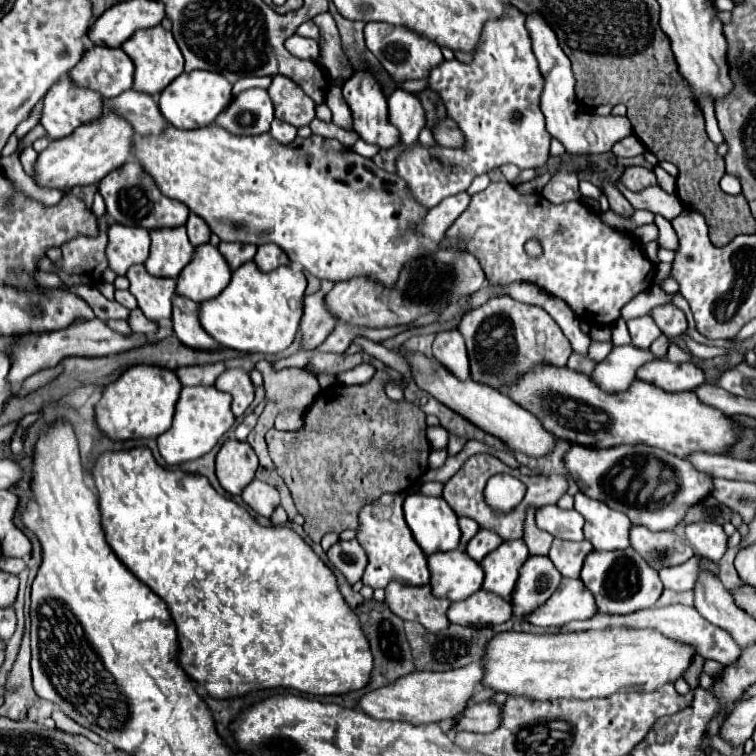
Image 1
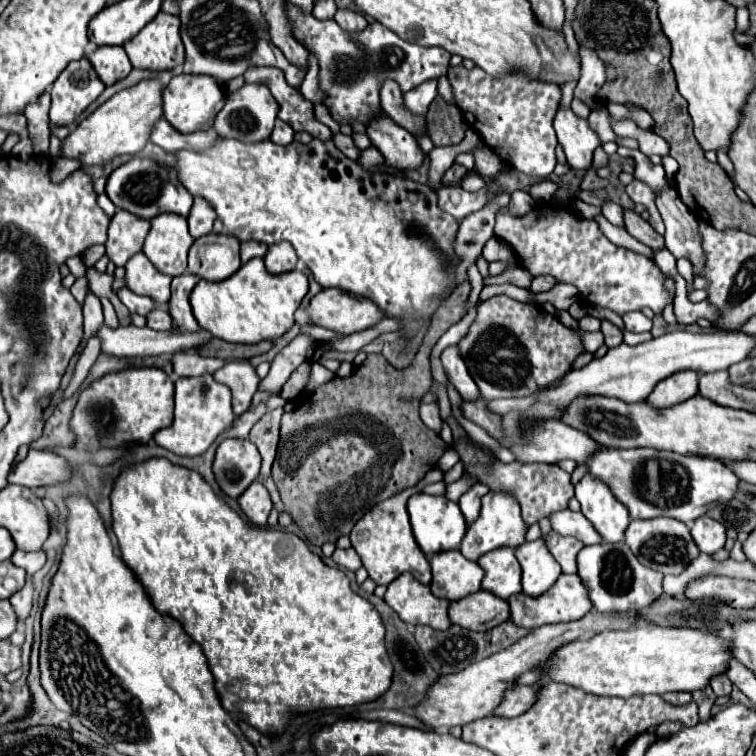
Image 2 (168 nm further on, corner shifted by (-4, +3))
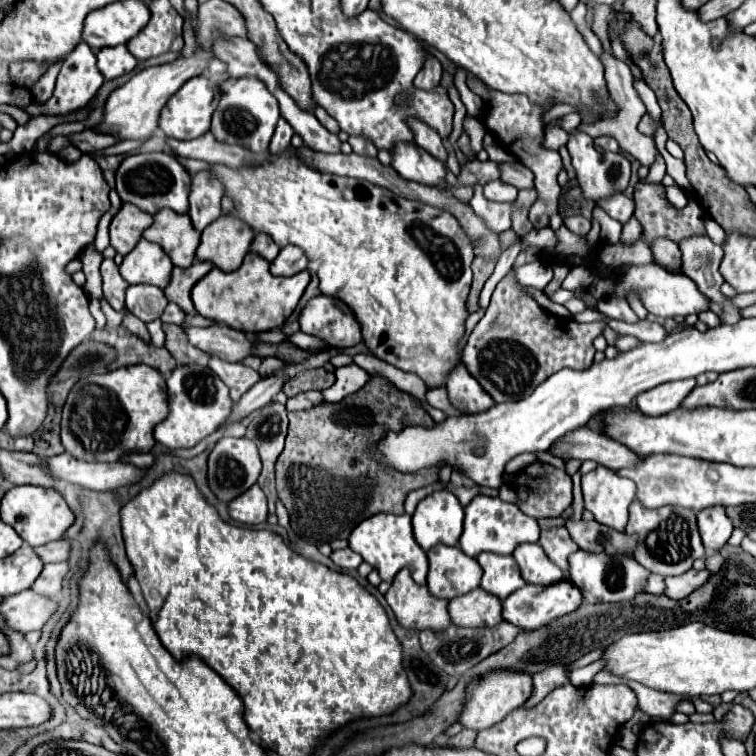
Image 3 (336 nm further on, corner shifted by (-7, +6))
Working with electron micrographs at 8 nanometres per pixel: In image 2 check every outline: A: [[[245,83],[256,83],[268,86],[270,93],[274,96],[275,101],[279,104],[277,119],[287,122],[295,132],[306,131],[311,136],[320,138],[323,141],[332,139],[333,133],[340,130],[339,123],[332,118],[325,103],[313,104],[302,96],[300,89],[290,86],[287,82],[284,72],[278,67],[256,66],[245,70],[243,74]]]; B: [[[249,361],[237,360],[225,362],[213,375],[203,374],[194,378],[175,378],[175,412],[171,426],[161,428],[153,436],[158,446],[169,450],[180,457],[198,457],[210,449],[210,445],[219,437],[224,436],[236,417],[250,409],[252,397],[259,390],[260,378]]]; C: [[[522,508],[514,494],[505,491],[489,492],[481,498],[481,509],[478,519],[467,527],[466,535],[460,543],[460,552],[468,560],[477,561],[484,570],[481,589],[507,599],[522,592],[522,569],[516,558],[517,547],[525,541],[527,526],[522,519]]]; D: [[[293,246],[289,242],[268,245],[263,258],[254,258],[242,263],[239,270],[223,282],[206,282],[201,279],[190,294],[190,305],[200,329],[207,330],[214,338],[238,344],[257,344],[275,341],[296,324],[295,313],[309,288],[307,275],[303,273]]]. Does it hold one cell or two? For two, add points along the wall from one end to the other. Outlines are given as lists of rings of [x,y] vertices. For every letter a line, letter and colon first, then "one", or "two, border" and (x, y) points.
A: two, border (315, 104), (313, 106), (314, 115), (333, 132)
B: two, border (213, 375), (217, 381), (223, 383), (230, 390), (232, 411), (235, 417)
C: two, border (516, 547), (509, 545), (498, 547), (484, 553), (476, 560)
D: two, border (263, 258), (264, 266), (271, 273), (298, 269)

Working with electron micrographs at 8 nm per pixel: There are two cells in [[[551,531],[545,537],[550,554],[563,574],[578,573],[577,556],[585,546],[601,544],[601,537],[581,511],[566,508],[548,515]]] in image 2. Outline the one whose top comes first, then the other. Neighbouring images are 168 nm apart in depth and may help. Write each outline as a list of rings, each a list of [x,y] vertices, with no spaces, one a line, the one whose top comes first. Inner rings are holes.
[[[566,508],[548,515],[551,531],[561,534],[561,536],[571,536],[585,546],[601,544],[601,537],[591,522],[581,511],[572,511]]]
[[[554,531],[547,533],[545,543],[550,554],[558,562],[563,574],[578,573],[577,556],[585,544],[578,541],[577,538],[561,536]]]

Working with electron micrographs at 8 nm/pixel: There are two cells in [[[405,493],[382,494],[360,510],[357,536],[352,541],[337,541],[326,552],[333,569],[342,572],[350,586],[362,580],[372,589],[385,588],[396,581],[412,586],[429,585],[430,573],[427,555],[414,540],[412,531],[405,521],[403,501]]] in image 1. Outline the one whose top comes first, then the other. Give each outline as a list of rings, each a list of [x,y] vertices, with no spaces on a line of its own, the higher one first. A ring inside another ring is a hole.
[[[405,493],[382,494],[379,499],[371,501],[360,510],[358,534],[355,539],[367,556],[367,564],[361,580],[364,586],[372,587],[373,590],[385,588],[393,581],[412,586],[429,585],[427,555],[424,555],[414,540],[412,531],[405,521],[404,499]]]
[[[357,539],[337,541],[326,552],[333,569],[342,572],[350,586],[360,581],[367,564],[366,552]]]

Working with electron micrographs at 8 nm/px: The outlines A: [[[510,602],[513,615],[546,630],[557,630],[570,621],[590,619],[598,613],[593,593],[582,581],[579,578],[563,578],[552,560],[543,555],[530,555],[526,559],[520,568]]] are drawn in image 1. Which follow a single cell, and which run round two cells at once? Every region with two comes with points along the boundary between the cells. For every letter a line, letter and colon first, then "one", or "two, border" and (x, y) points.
A: two, border (563, 578), (559, 581), (551, 595), (539, 607), (522, 617)

